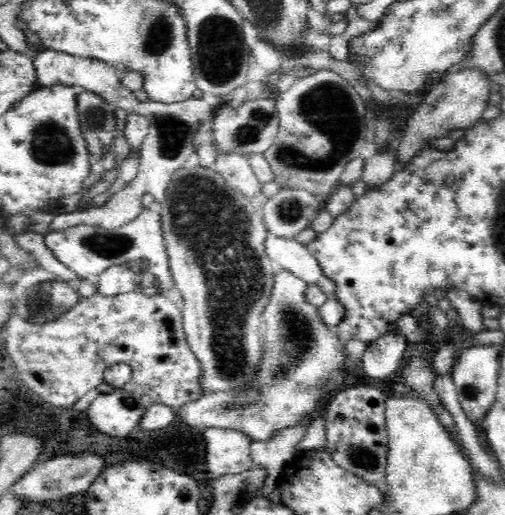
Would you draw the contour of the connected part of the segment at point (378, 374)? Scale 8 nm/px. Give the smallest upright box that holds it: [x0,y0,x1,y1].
[360,331,408,380]

